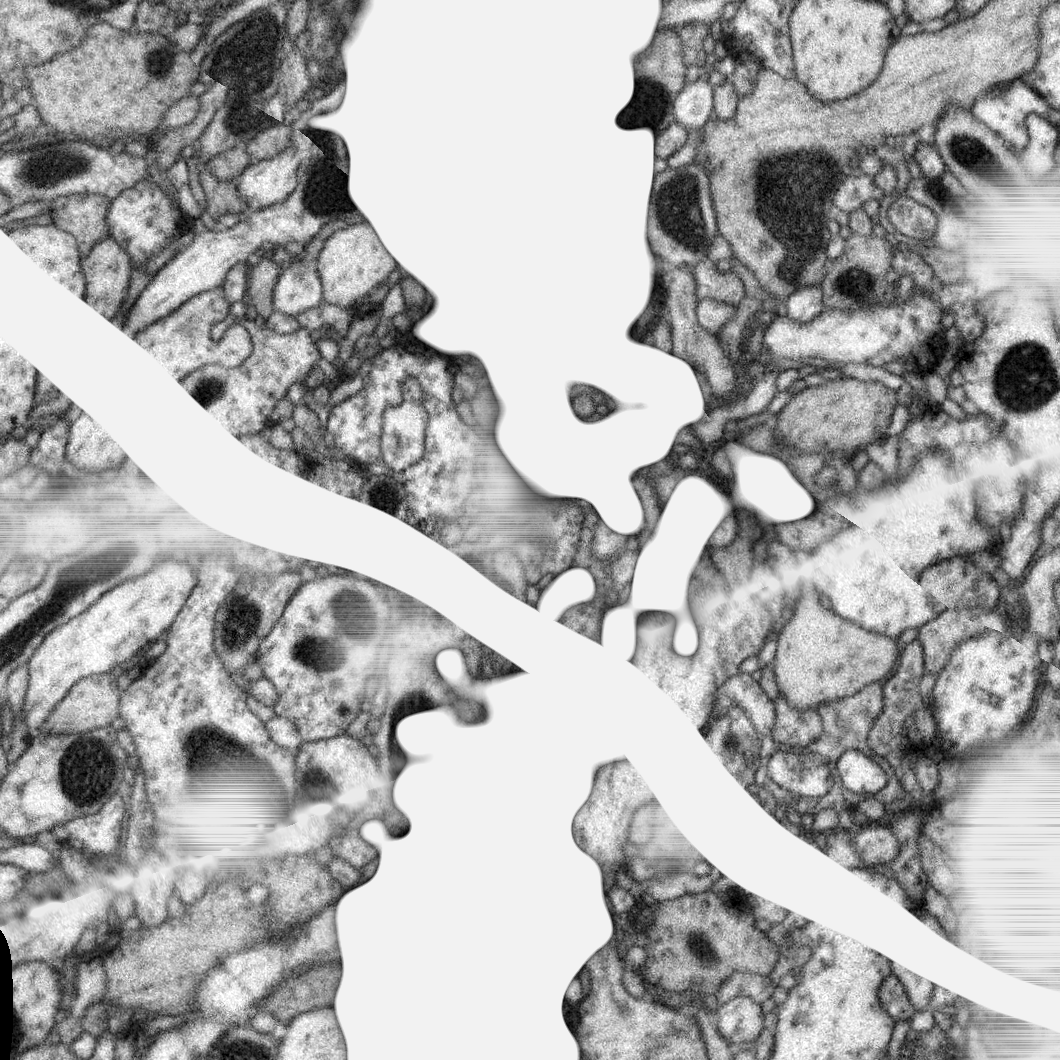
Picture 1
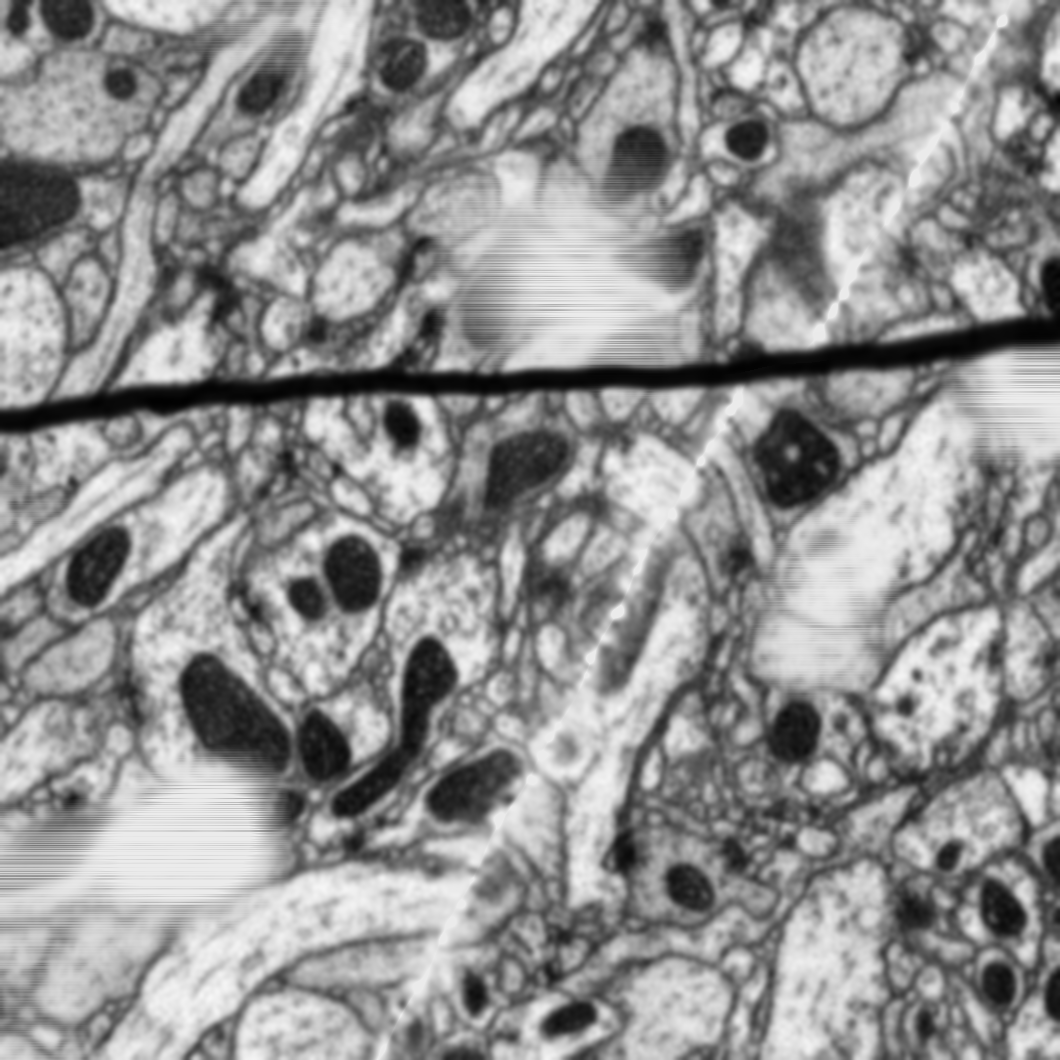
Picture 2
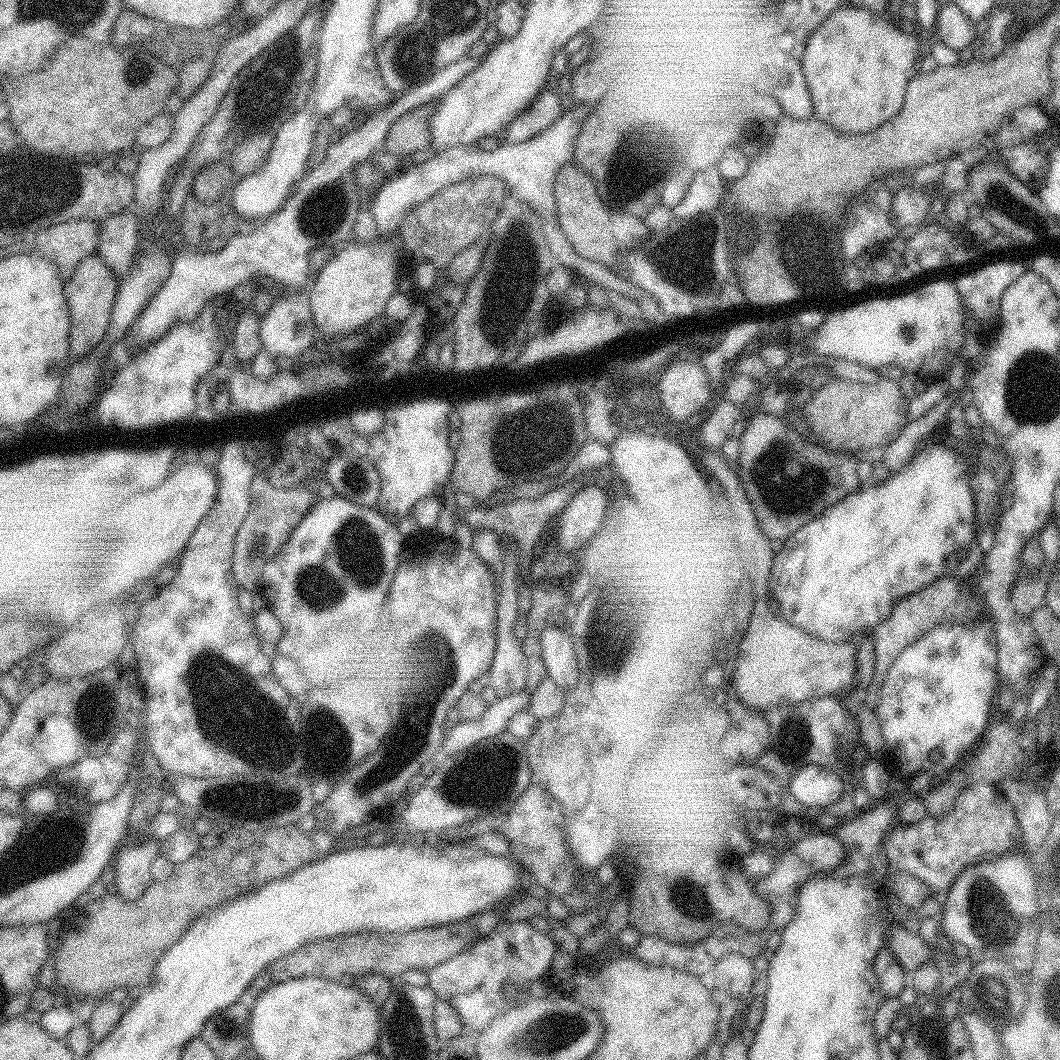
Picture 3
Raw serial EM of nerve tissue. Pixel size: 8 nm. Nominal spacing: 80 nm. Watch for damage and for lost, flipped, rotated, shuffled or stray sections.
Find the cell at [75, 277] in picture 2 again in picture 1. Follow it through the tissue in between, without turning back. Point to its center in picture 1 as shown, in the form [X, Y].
[106, 269]

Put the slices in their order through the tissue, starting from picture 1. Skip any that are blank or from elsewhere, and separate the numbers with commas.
1, 3, 2

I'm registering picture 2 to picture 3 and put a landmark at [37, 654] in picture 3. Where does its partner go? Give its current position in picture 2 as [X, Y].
[35, 665]

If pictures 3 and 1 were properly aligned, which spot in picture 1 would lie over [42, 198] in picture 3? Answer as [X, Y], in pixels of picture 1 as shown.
[59, 174]

